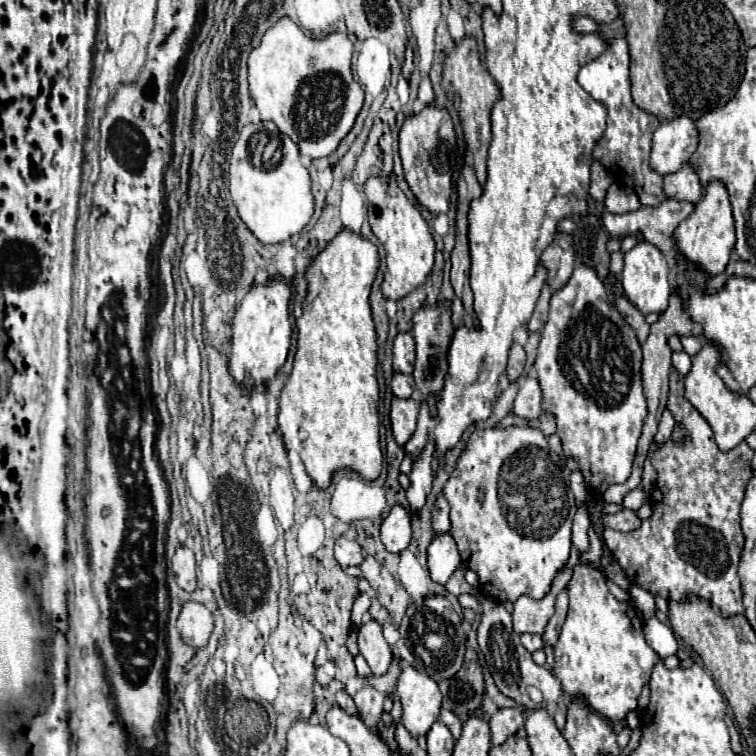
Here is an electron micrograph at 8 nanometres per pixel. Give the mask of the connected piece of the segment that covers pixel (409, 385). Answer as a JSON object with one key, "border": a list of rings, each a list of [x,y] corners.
{"border":[[[394,373],[390,387],[392,387],[396,397],[412,397],[414,395],[414,379],[412,379],[412,375]]]}

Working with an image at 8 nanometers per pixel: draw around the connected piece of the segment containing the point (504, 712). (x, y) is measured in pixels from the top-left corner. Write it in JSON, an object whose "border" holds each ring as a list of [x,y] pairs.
{"border":[[[516,707],[514,709],[498,709],[490,717],[492,745],[502,745],[520,727],[524,727],[524,711],[522,709],[516,709]]]}

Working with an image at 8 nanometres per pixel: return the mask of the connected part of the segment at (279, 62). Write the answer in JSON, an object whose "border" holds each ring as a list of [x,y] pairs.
{"border":[[[288,17],[280,19],[266,31],[260,47],[254,49],[248,59],[250,95],[260,111],[262,121],[274,121],[280,133],[288,135],[300,147],[302,155],[312,159],[332,155],[340,141],[350,133],[364,103],[364,93],[350,73],[350,59],[352,43],[344,33],[330,33],[324,39],[310,39],[294,21]]]}

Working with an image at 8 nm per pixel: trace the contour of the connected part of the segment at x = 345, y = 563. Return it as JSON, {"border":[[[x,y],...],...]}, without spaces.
{"border":[[[340,537],[336,541],[336,547],[334,547],[334,555],[336,555],[336,561],[342,565],[342,567],[352,567],[352,565],[360,565],[364,561],[364,555],[362,555],[362,547],[356,543],[356,539],[352,537]]]}

